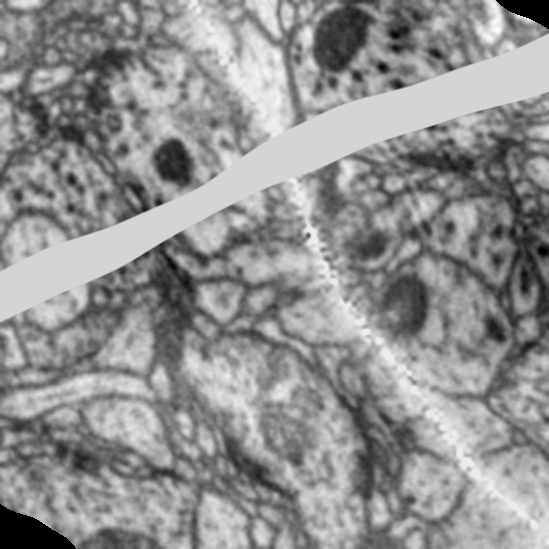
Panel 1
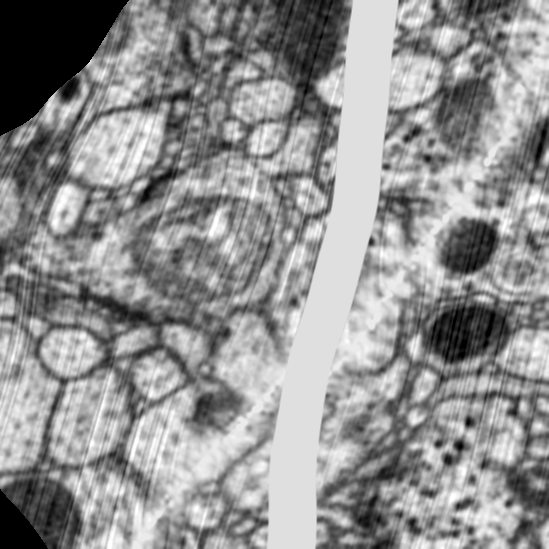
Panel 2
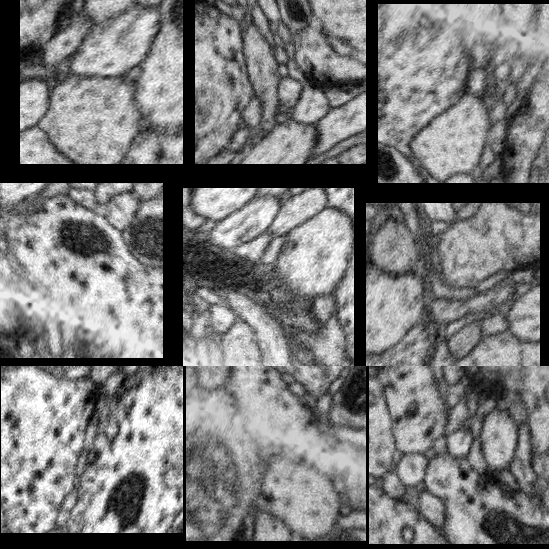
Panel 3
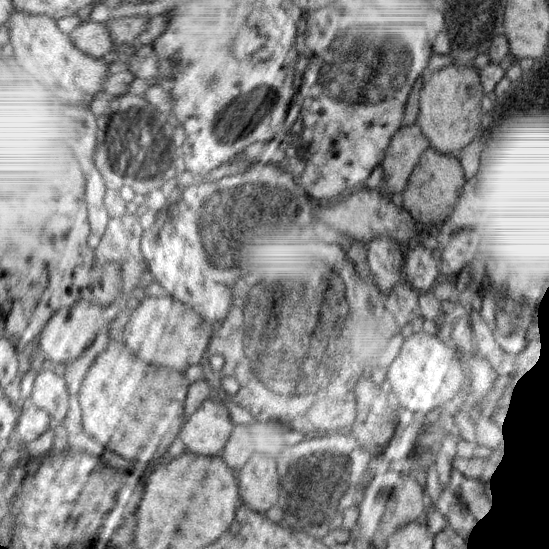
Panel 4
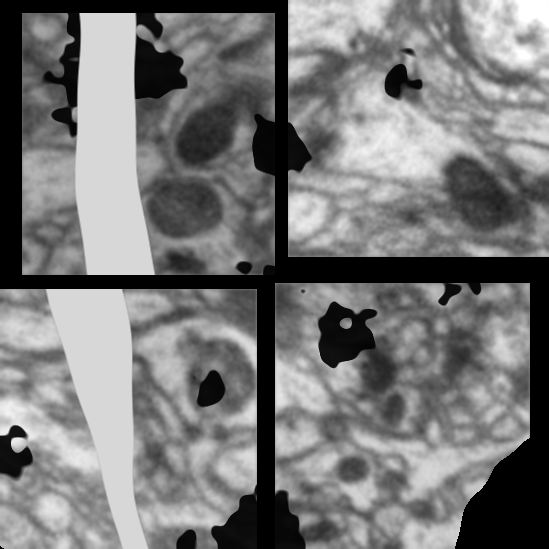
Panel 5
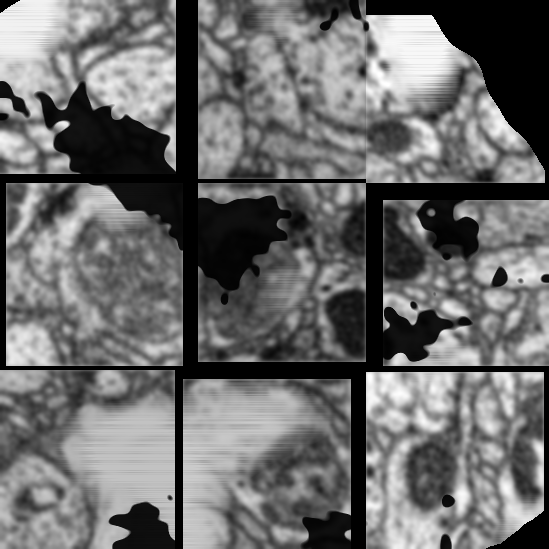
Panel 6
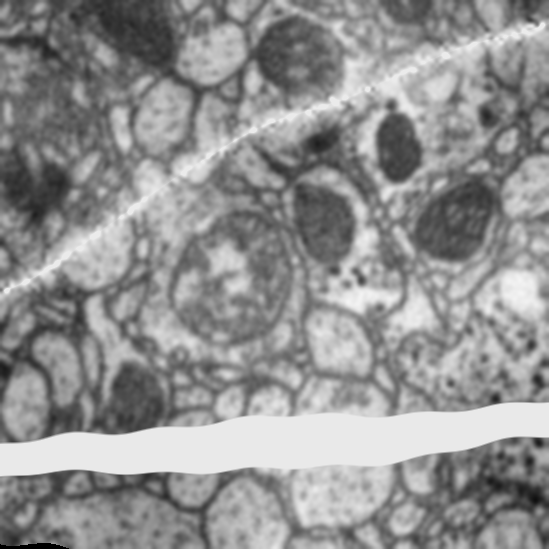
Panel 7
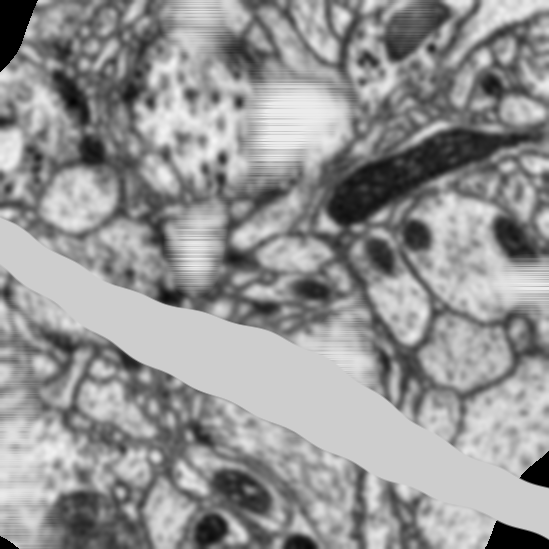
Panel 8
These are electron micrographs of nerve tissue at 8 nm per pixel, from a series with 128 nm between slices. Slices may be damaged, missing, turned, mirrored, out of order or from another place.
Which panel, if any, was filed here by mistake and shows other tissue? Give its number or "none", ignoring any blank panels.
5

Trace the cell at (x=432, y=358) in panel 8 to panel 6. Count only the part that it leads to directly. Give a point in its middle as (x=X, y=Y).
(x=14, y=76)

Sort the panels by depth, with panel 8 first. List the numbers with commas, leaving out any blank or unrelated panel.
8, 1, 3, 2, 7, 4, 6

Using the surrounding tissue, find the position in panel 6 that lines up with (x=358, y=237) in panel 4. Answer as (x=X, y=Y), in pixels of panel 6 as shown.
(x=146, y=385)

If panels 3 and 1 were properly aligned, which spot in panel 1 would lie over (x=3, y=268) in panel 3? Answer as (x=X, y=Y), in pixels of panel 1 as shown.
(x=372, y=178)

